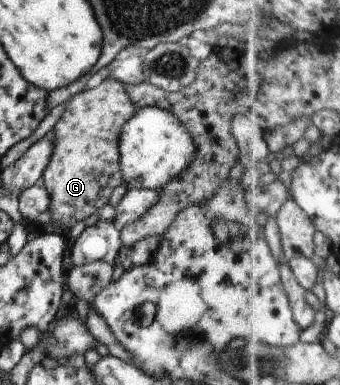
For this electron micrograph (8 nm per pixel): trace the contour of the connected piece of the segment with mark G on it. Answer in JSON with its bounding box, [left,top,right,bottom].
[40,77,136,233]

